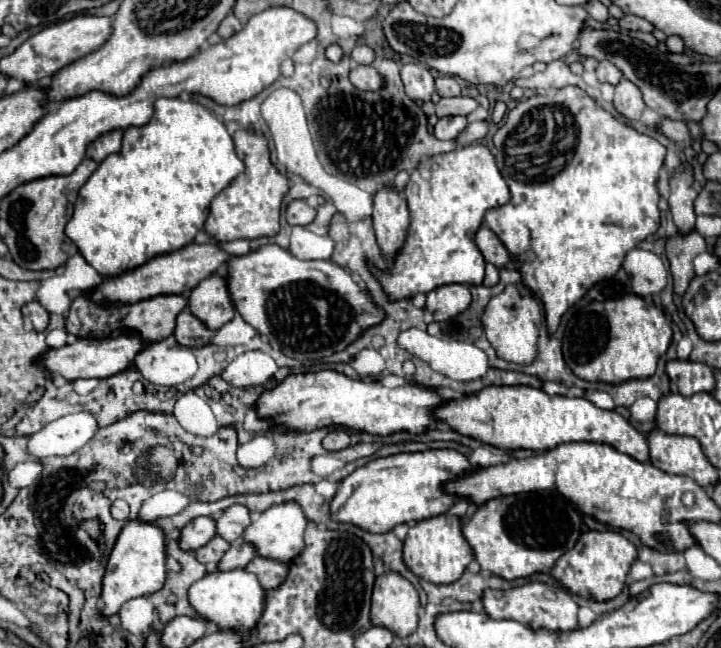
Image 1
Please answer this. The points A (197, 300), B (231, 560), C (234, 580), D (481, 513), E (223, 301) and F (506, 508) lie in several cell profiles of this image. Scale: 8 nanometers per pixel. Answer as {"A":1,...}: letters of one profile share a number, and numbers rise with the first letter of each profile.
{"A":1,"B":2,"C":3,"D":4,"E":1,"F":4}

